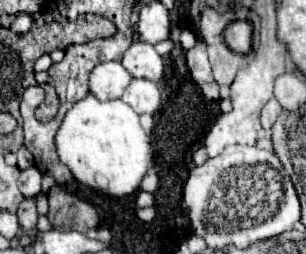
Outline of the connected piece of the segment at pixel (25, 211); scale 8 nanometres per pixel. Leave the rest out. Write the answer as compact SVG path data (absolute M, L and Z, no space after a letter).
M27 197L23 199L23 203L19 205L17 209L17 215L19 215L19 223L23 229L33 229L37 225L37 205L35 205L37 197Z

